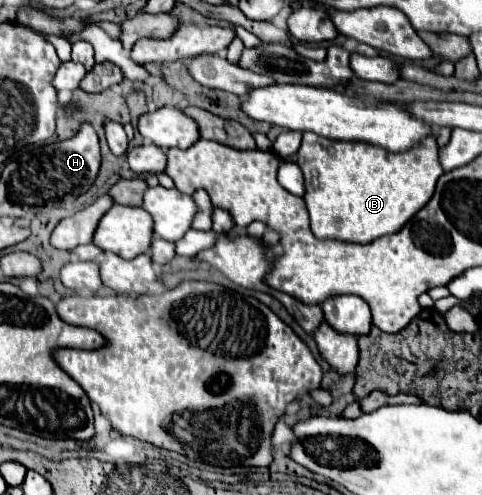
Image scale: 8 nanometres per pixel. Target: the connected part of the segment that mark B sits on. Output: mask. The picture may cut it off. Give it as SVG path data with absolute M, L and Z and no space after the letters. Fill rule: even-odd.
M303 132L303 142L295 158L305 174L307 188L303 200L309 210L313 236L319 240L369 244L385 234L399 232L433 196L435 182L443 174L435 156L435 140L427 140L419 152L391 156L391 152L371 148L369 144L323 140L323 136ZM327 148L333 148L335 156L329 156ZM311 170L317 172L315 188L311 188Z

